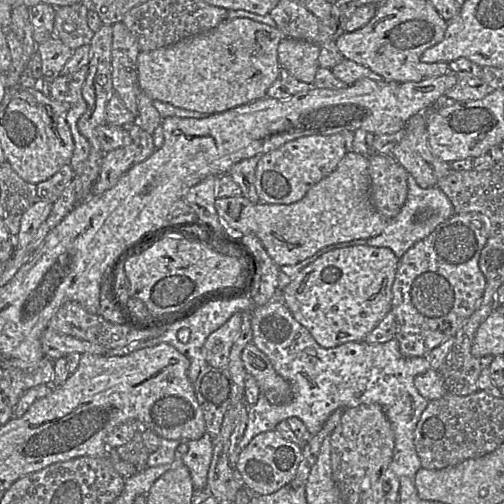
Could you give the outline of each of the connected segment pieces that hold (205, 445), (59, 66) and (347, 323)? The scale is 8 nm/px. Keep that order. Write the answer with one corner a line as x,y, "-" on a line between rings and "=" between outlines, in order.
206,433
197,440
188,440
188,451
181,457
181,462
188,467
195,490
207,489
208,470
212,459
214,442
=
52,37
39,44
37,52
41,56
42,79
46,83
52,83
56,79
74,53
60,39
=
355,245
329,251
302,269
282,290
282,301
316,342
333,348
347,342
365,342
366,336
392,310
392,286
399,258
388,247

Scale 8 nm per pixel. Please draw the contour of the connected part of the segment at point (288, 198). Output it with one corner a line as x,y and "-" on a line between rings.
337,133
303,136
263,154
255,174
260,200
269,204
291,204
301,200
313,185
335,170
346,153
345,139

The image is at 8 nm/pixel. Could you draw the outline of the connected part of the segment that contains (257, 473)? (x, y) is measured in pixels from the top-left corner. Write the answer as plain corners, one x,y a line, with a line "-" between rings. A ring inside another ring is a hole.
275,430
256,435
244,447
234,469
238,473
243,486
260,495
273,493
289,483
296,476
302,459
302,449
299,445
282,438

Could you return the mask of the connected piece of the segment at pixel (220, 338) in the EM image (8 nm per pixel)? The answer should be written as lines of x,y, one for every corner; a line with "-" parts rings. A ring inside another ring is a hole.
242,313
233,314
228,321
211,333
204,344
204,357
213,367
228,366
230,350
242,323

